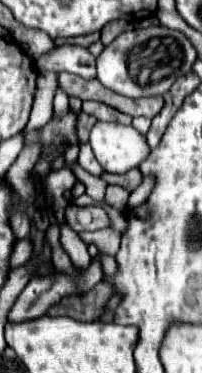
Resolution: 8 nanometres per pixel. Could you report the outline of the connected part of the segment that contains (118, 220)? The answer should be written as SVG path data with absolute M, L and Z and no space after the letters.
M105 203L102 205L102 207L104 207L108 215L110 215L110 220L112 221L112 227L121 233L124 233L127 229L126 218L117 209L114 209L109 205L106 205Z

